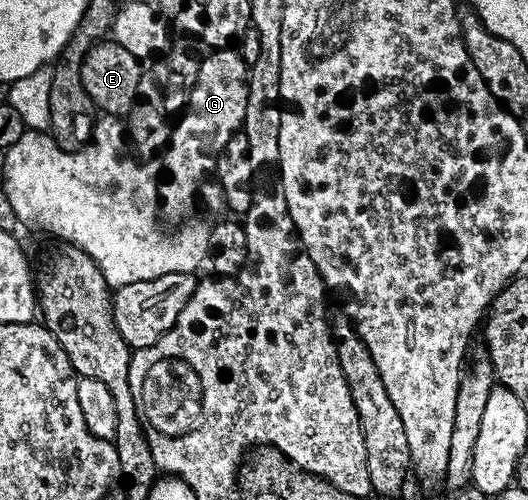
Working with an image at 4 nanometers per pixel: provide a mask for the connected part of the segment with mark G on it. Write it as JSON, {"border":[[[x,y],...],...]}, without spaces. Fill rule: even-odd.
{"border":[[[231,47],[216,49],[205,55],[207,57],[203,56],[198,63],[198,78],[190,92],[190,102],[177,118],[174,130],[170,132],[170,144],[164,150],[166,169],[164,165],[165,176],[158,186],[158,203],[161,216],[173,223],[182,223],[189,218],[186,216],[196,205],[202,181],[215,172],[224,143],[241,130],[248,107],[248,66],[241,52]]]}

